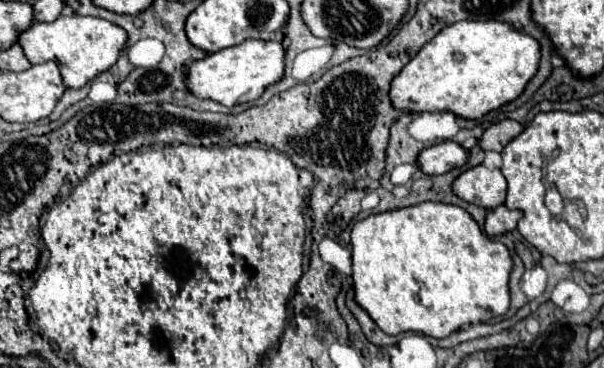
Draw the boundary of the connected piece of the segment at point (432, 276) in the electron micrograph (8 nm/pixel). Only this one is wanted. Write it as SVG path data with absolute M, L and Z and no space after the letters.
M420 202L368 216L352 228L354 300L368 312L382 332L392 336L412 330L432 338L446 338L466 324L488 322L494 316L506 314L510 306L510 270L512 258L508 248L484 236L472 216L454 204Z

